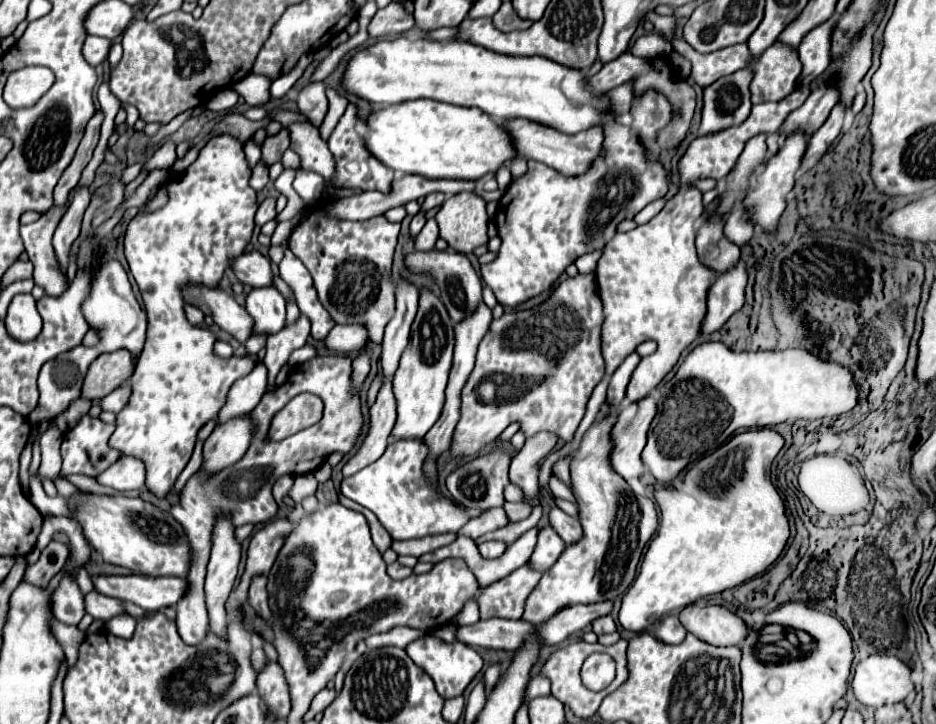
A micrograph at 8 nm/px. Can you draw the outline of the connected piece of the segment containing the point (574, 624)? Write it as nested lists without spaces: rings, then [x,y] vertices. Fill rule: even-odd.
[[[598,602],[598,604],[586,604],[586,606],[570,606],[560,610],[556,616],[552,616],[546,626],[542,626],[540,634],[546,646],[564,642],[570,634],[584,630],[588,624],[592,624],[596,618],[602,618],[612,612],[612,602]]]

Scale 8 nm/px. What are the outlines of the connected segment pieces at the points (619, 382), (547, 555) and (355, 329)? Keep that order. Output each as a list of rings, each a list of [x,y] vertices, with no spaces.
[[[634,352],[634,354],[630,354],[630,356],[618,366],[618,370],[614,372],[614,376],[612,376],[612,380],[610,380],[610,386],[608,386],[608,400],[610,400],[610,404],[618,406],[618,404],[622,402],[622,398],[624,398],[624,394],[626,394],[626,386],[628,386],[628,382],[630,382],[630,376],[632,376],[634,368],[638,366],[638,362],[640,362],[640,356]]]
[[[540,526],[538,528],[538,542],[536,542],[536,548],[534,548],[534,554],[530,558],[530,566],[544,572],[552,566],[554,560],[558,560],[558,556],[564,552],[566,544],[562,542],[562,538],[548,526]]]
[[[336,324],[324,340],[326,348],[332,352],[354,354],[368,346],[368,330],[358,324]]]

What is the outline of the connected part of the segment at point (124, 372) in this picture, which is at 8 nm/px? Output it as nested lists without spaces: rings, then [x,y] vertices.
[[[116,350],[110,354],[98,356],[86,374],[82,396],[96,400],[114,392],[118,386],[130,380],[136,370],[136,358],[130,356],[130,350]]]

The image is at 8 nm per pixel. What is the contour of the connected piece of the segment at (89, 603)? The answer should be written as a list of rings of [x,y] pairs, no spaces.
[[[98,592],[86,594],[86,612],[92,614],[96,620],[110,620],[118,612],[122,612],[122,606],[114,598],[106,598]]]

